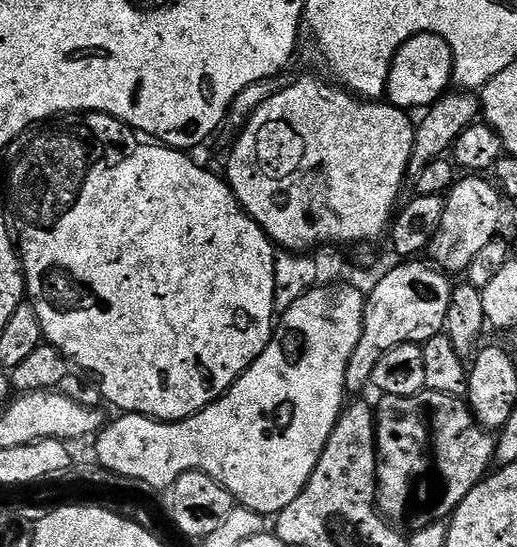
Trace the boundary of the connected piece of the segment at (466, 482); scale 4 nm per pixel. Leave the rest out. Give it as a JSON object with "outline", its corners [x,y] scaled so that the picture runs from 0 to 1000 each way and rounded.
{"outline":[[[838,722],[834,729],[836,733],[826,733],[824,739],[836,784],[832,834],[839,843],[841,861],[843,856],[851,861],[859,901],[851,914],[828,914],[822,921],[810,910],[793,912],[781,921],[741,921],[731,931],[735,941],[766,962],[797,958],[795,963],[807,967],[832,962],[841,951],[865,952],[894,918],[897,905],[917,896],[917,888],[925,888],[928,879],[946,868],[959,837],[961,799],[921,770],[913,748],[896,729],[845,722]]]}

